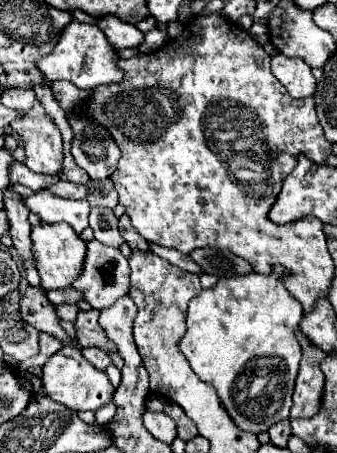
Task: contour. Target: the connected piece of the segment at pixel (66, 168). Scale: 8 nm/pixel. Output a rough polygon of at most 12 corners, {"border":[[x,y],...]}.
{"border":[[64,152],[60,180],[86,184],[90,178],[74,164],[72,154]]}

